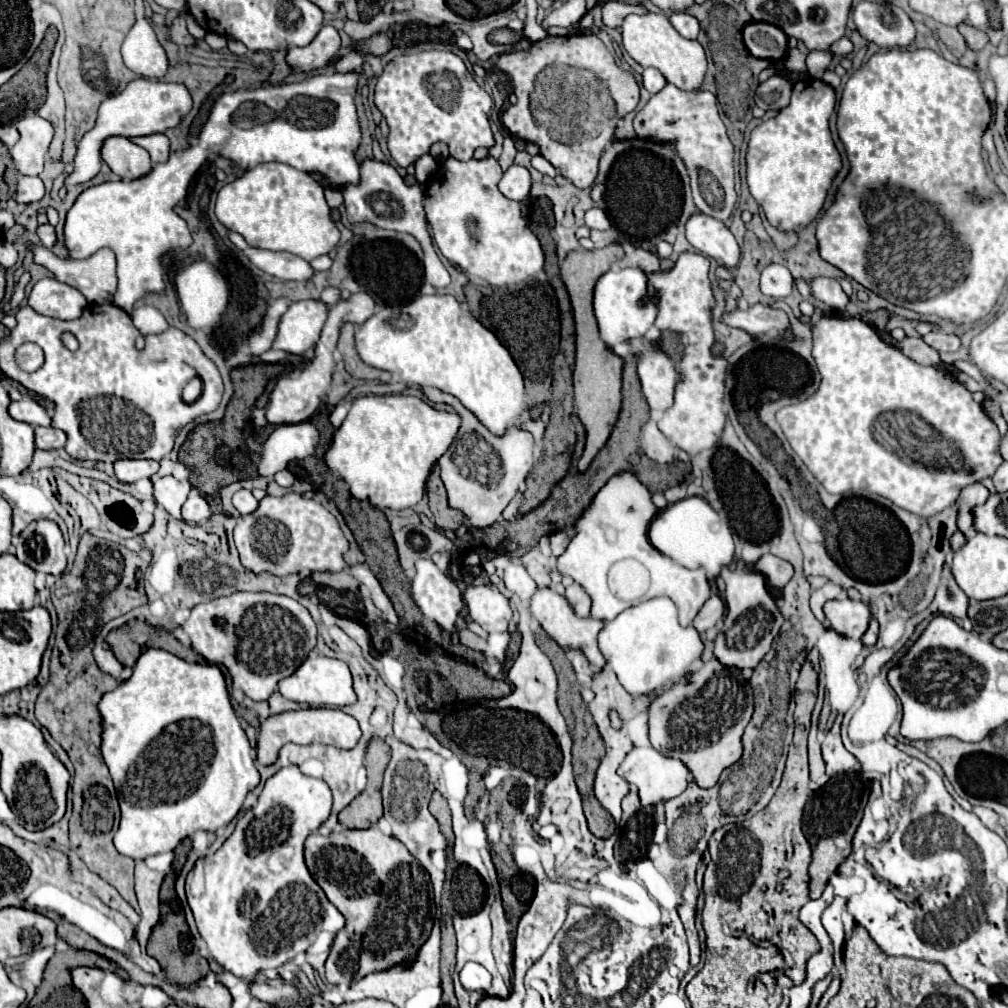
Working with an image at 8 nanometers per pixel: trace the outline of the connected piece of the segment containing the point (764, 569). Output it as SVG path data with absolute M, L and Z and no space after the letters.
M764 554L758 562L754 562L754 570L766 576L766 582L774 588L782 588L792 578L792 564L780 560L772 554Z

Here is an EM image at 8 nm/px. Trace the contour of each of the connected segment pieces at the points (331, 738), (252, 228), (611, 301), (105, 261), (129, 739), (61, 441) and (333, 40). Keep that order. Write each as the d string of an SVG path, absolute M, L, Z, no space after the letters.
M300 708L300 710L288 710L288 712L280 712L274 716L268 716L260 730L258 730L258 756L256 760L260 764L272 764L278 756L278 750L288 744L312 744L312 742L320 742L320 744L332 744L336 748L352 748L356 746L356 742L360 740L360 726L358 722L344 714L342 710L332 710L332 708Z
M258 164L234 182L226 184L216 198L216 216L228 228L244 236L252 248L270 252L292 252L304 260L328 254L340 240L340 232L330 218L320 184L306 172L288 164Z
M610 268L598 278L594 286L594 316L600 328L600 338L608 348L638 340L652 328L656 320L656 306L638 306L642 292L646 292L646 274L640 268Z
M32 246L32 250L34 250L34 262L36 264L46 266L56 276L56 280L60 280L64 284L70 284L76 290L80 290L90 304L106 304L106 302L114 300L114 294L116 294L116 274L114 274L114 254L112 254L112 250L102 248L94 256L84 258L84 260L70 260L70 258L62 260L62 258L56 258L44 246Z
M148 648L134 664L134 672L98 702L102 718L102 758L114 780L120 802L120 826L114 846L130 858L172 852L180 840L196 830L216 832L240 812L244 798L260 782L250 756L248 738L230 704L224 674L214 664L190 664L160 648Z
M36 426L34 432L36 432L36 448L40 450L56 450L66 444L66 434L62 430Z
M322 26L316 38L304 48L290 48L286 52L286 64L302 74L324 68L341 47L341 38L332 26Z

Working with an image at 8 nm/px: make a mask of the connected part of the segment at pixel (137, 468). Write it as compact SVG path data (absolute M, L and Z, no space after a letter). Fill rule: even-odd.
M116 460L114 462L114 470L116 470L116 478L120 482L136 482L140 478L150 478L152 474L158 472L158 462L156 460Z

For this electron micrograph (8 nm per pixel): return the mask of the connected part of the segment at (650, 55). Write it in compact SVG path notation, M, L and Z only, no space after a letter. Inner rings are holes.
M630 14L622 24L622 38L626 52L642 66L656 68L662 72L666 82L674 84L684 92L698 92L706 74L706 54L698 40L688 40L680 36L664 14Z

